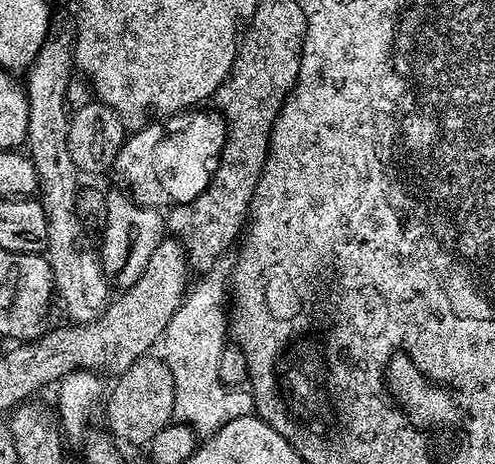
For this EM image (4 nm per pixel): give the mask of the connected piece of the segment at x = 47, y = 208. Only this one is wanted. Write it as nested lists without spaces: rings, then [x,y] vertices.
[[[70,37],[58,40],[46,39],[39,54],[27,69],[29,84],[29,121],[27,122],[27,155],[37,171],[39,199],[47,218],[47,246],[45,252],[51,270],[55,296],[65,303],[70,321],[91,324],[105,313],[111,303],[111,285],[101,266],[101,258],[90,236],[79,222],[77,190],[79,170],[71,162],[71,150],[67,150],[70,109],[65,109],[65,91],[69,88],[69,75],[74,75],[75,65]]]

